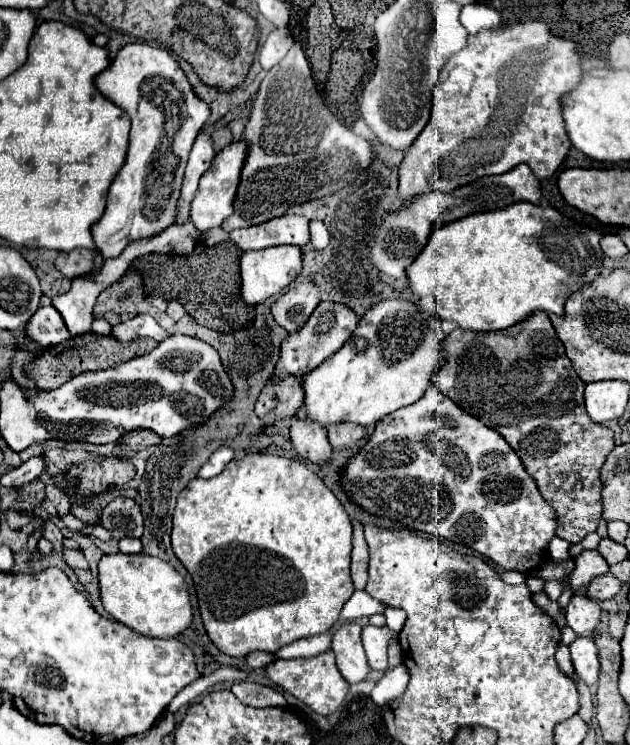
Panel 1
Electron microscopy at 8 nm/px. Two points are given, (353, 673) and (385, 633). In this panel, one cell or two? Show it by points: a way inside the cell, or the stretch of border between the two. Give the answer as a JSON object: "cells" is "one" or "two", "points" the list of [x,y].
{"cells":"two","points":[[363,628],[361,632],[361,640],[363,643],[364,651],[366,652],[368,665],[370,665],[370,667]]}

